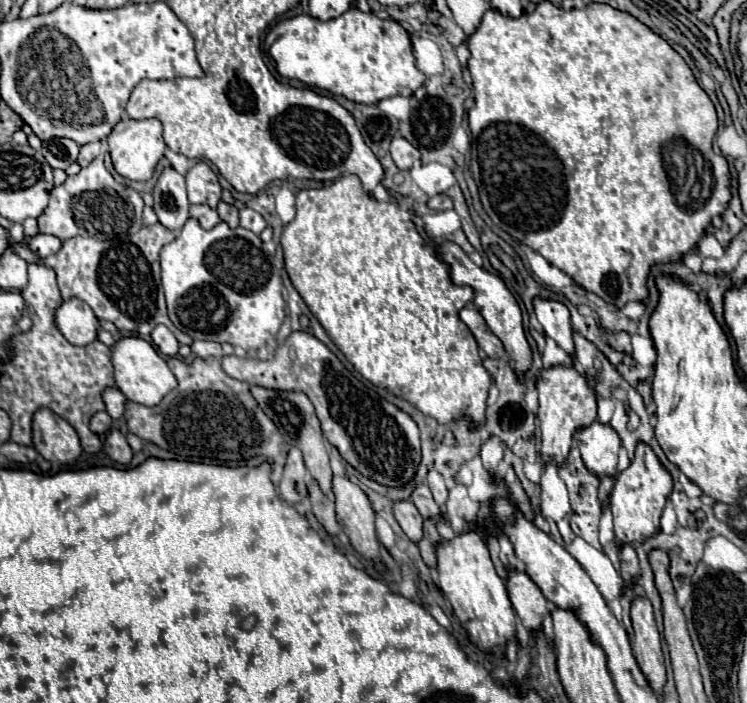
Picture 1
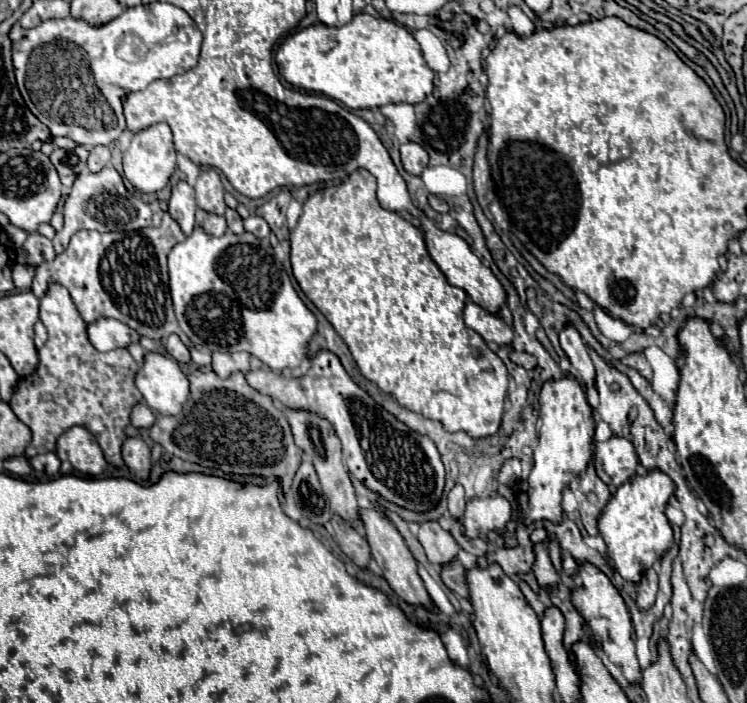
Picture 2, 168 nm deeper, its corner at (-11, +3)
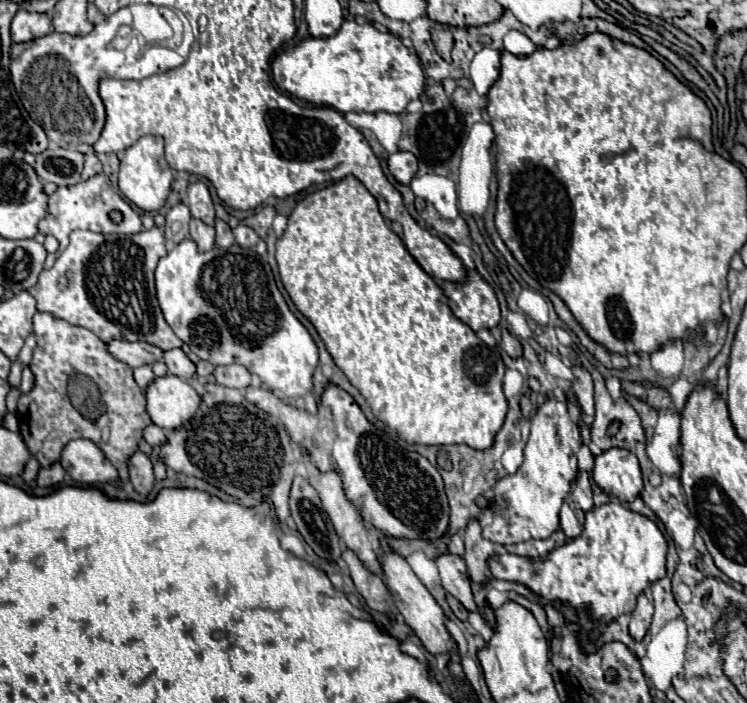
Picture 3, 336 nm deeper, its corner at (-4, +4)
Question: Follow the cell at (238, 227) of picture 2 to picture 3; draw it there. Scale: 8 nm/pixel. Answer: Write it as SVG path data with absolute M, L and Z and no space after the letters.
M216 219L216 225L214 227L216 227L216 245L222 247L222 249L228 249L234 243L232 229L222 219Z

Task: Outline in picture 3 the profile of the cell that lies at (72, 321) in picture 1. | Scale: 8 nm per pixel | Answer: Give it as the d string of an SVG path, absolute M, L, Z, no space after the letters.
M110 341L106 347L116 359L128 363L132 369L142 367L142 365L154 365L156 361L162 361L162 349L156 349L142 341L138 341L138 343Z

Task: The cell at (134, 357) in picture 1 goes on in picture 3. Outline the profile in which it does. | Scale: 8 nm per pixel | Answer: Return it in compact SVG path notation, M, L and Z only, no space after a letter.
M166 375L146 389L146 409L154 425L162 429L180 429L196 415L202 399L192 385L180 377Z

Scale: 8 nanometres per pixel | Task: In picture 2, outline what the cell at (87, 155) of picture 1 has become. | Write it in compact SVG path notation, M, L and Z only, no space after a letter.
M95 146L89 154L87 164L89 164L91 172L99 172L103 166L109 164L109 160L111 160L111 152L105 146Z

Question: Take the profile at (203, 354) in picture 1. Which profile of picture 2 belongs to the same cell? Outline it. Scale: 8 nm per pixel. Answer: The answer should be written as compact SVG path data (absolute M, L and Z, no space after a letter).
M215 352L211 366L215 374L221 378L227 378L231 372L237 372L237 370L245 374L249 370L249 354L247 352L235 352L235 354Z

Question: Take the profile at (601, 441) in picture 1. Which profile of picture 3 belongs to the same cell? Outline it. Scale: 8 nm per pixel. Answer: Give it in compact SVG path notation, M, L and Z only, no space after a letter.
M608 449L600 453L594 459L592 479L604 493L624 503L632 503L644 489L638 459L626 449Z

